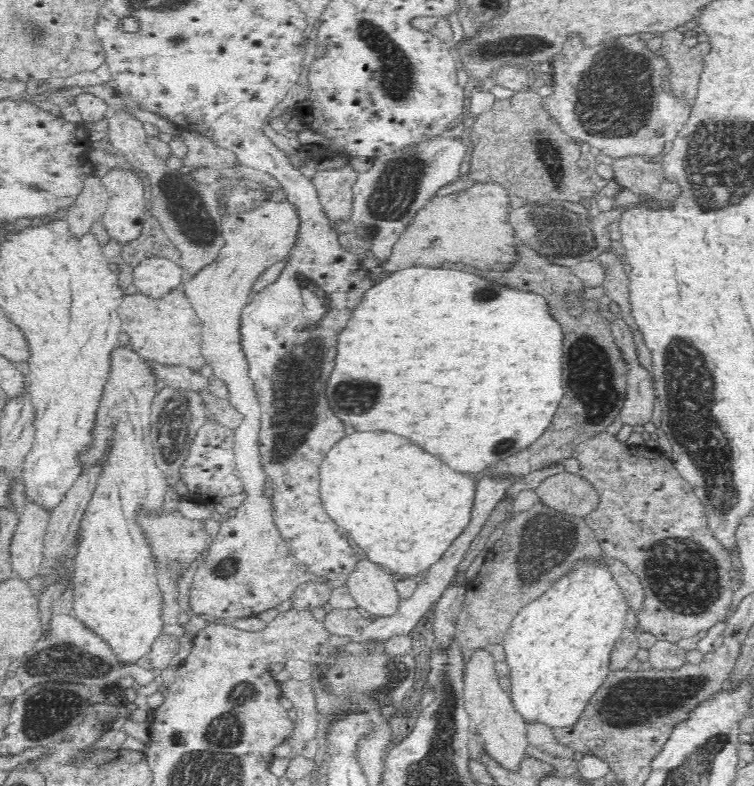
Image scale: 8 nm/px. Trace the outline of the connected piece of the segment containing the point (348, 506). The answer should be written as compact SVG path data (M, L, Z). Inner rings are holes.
M386 430L344 432L327 448L318 464L317 491L325 515L342 526L353 546L365 558L393 575L414 575L436 562L448 540L468 520L474 477L449 468L433 454L414 446L410 440Z

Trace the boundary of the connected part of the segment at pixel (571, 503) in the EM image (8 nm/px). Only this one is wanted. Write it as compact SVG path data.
M577 473L546 476L533 490L544 504L554 506L558 512L582 518L598 504L594 486Z

